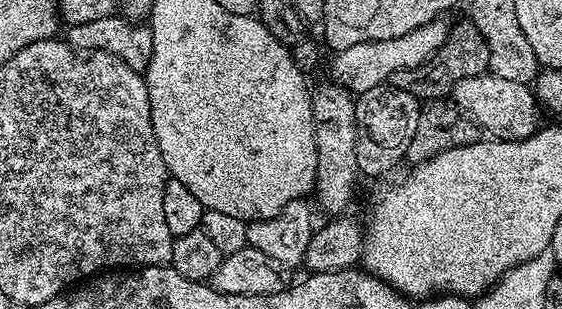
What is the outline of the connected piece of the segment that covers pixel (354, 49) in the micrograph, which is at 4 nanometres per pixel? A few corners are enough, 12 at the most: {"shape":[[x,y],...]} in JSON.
{"shape":[[446,19],[335,52],[334,83],[358,94],[441,50]]}

